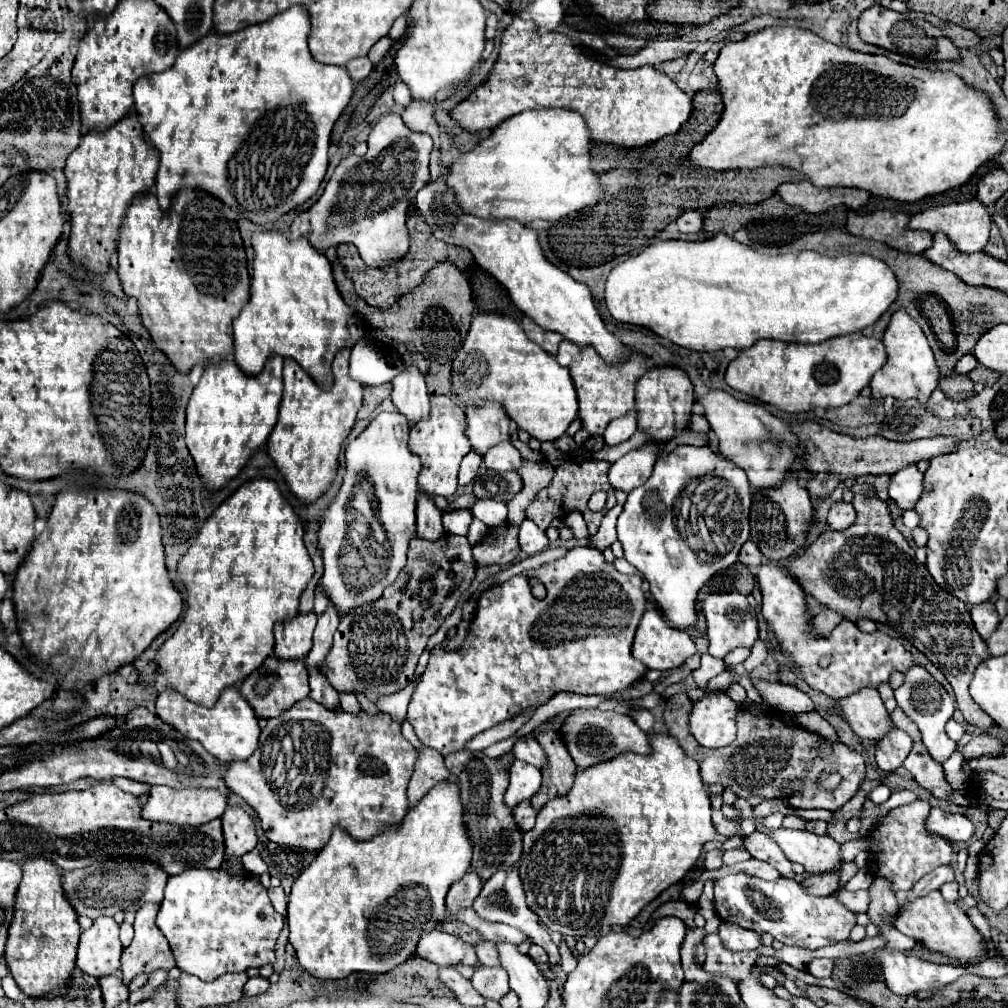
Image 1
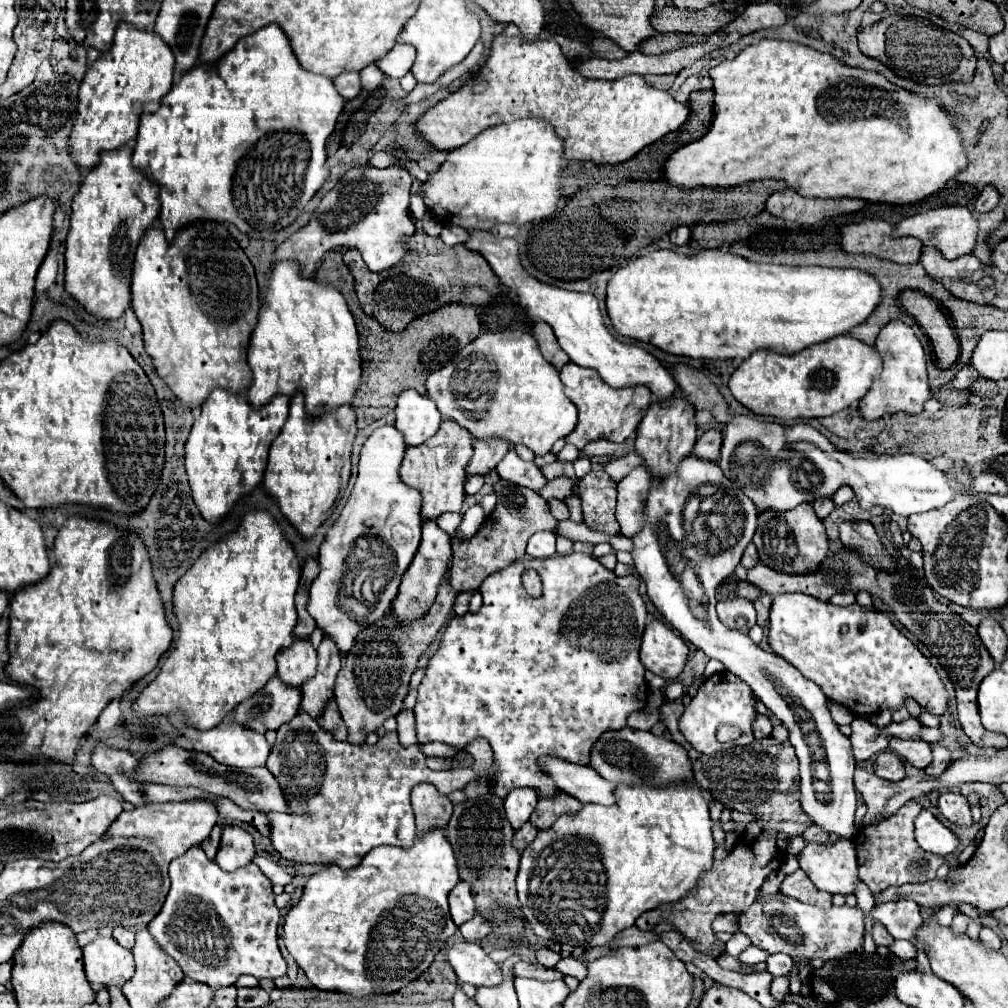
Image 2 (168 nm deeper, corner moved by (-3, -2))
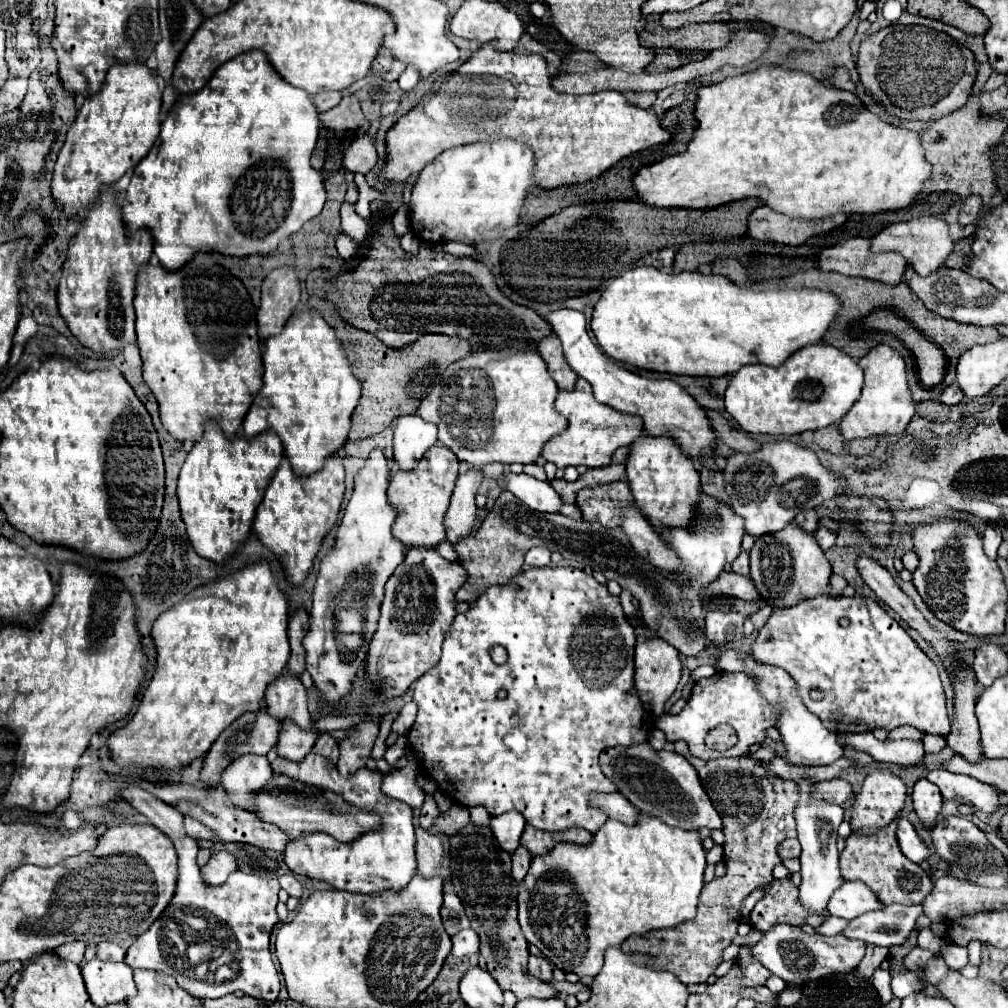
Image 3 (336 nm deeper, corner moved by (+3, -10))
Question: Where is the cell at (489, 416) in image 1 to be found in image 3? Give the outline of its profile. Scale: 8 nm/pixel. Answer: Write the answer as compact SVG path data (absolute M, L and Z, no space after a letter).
M469 468L467 472L459 474L451 504L445 516L445 528L447 528L447 540L453 544L459 538L471 534L475 518L477 518L477 506L475 506L475 494L481 486L483 470Z

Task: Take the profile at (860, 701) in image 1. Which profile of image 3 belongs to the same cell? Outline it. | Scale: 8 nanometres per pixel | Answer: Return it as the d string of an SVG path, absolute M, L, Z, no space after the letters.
M935 768L927 774L927 778L929 778L929 782L939 786L943 798L957 798L957 800L969 802L983 812L993 812L999 806L997 790L989 784L983 784L983 782L971 778L971 776L953 774L949 770Z

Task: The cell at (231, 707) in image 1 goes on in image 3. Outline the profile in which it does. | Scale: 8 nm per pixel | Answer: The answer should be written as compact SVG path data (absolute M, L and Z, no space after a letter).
M245 754L221 772L221 786L233 796L233 804L251 810L251 794L259 792L273 776L269 760L265 756Z

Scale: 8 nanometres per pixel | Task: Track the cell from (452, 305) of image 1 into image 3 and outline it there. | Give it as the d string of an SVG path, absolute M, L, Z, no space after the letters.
M309 296L309 306L317 308L323 314L323 318L337 328L337 336L343 342L347 358L353 366L353 374L361 380L361 386L363 386L361 400L357 404L357 410L351 416L349 440L373 436L385 430L397 416L413 414L419 408L421 398L425 398L431 392L431 388L439 382L447 366L465 358L471 352L471 346L467 340L459 336L445 336L445 334L425 334L413 344L407 344L399 350L389 350L383 342L379 342L371 334L365 334L359 328L349 326L329 300L323 300L319 296Z

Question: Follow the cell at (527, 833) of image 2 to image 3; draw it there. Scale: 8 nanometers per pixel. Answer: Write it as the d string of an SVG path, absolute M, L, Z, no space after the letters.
M519 846L519 848L513 852L511 862L513 862L513 878L515 878L517 882L521 882L521 880L525 878L527 870L529 870L529 864L531 864L531 854L529 854L529 850L525 850L525 848Z

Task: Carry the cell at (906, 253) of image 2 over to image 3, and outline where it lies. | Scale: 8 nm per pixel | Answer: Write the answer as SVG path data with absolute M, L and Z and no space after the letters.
M849 238L819 254L821 270L835 270L845 276L861 276L885 284L899 284L907 260L899 252L875 254L867 238Z

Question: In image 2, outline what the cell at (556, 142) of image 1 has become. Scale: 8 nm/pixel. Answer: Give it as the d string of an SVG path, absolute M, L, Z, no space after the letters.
M513 120L501 126L493 126L491 130L483 130L467 144L451 150L439 170L421 184L419 194L423 196L427 210L439 222L449 226L461 226L465 230L489 230L501 222L521 226L549 218L557 210L559 202L563 200L559 190L565 164L563 144L545 120Z

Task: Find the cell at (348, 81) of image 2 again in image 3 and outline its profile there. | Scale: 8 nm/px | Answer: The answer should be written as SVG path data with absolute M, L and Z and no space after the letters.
M319 92L313 96L313 102L319 112L325 112L325 110L335 108L341 102L341 98L343 98L341 92Z

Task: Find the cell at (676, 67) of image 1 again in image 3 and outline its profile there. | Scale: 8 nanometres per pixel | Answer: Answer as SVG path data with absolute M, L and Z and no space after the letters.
M625 92L625 98L641 108L651 108L657 100L657 92Z

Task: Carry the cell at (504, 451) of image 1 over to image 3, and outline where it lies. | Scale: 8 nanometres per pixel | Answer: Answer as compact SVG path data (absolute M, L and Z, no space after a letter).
M505 472L503 484L505 484L505 490L513 492L529 508L539 510L539 512L559 512L559 508L563 504L561 498L557 496L557 492L549 486L549 482L541 482L533 476Z

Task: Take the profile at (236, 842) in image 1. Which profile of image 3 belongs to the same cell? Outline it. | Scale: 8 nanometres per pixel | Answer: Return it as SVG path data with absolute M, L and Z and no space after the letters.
M221 850L217 854L211 856L211 860L207 862L207 866L201 868L201 876L207 884L211 886L217 886L217 884L223 884L227 880L227 876L231 872L237 870L237 858L235 854L227 852L227 850Z

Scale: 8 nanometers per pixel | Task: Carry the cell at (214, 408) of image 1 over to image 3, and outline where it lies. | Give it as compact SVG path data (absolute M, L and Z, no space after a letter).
M215 420L205 422L205 432L189 450L177 484L181 516L197 554L213 562L223 562L241 546L249 534L263 488L277 470L281 456L283 444L273 430L265 430L253 438L227 438Z

